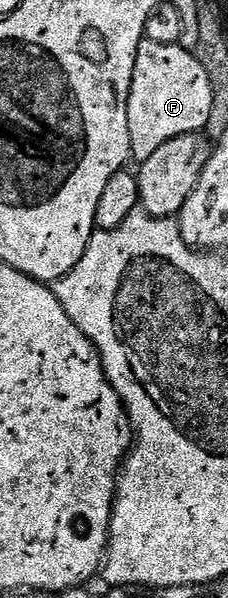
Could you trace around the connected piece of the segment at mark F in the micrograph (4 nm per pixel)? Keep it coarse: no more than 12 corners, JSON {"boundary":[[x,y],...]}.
{"boundary":[[142,40],[132,159],[209,123],[211,78],[180,44]]}

